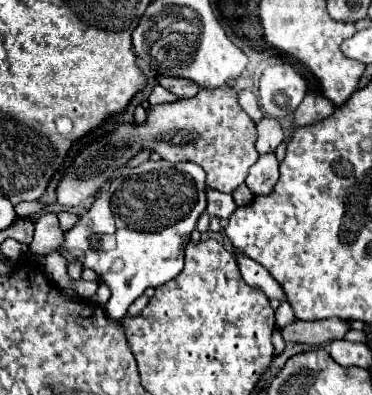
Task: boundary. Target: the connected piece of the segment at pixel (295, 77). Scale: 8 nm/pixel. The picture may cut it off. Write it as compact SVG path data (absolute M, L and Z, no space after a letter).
M270 65L260 77L260 105L270 117L292 115L306 95L304 79L288 65Z

